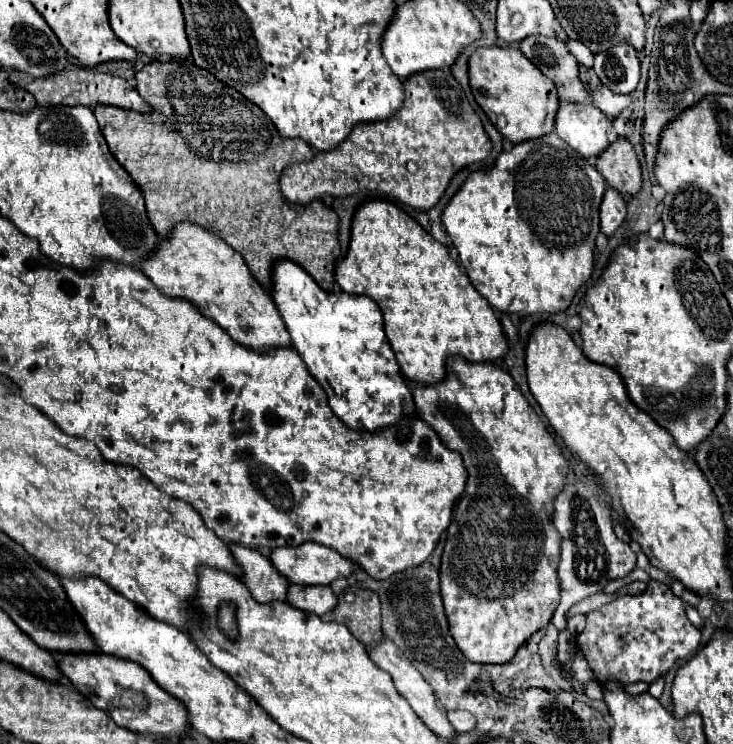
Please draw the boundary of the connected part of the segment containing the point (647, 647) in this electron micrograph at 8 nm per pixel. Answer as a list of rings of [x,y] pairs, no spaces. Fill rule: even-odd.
[[[650,581],[644,593],[624,595],[624,597],[608,603],[606,607],[602,607],[598,611],[590,611],[586,615],[586,629],[576,639],[576,661],[572,665],[568,665],[570,675],[566,671],[562,671],[562,677],[566,677],[566,679],[574,677],[578,683],[586,683],[586,681],[606,683],[606,679],[618,681],[620,685],[630,685],[636,681],[652,683],[658,677],[662,677],[670,667],[674,667],[676,661],[694,655],[698,645],[700,645],[700,629],[688,621],[682,599],[676,597],[668,585]]]

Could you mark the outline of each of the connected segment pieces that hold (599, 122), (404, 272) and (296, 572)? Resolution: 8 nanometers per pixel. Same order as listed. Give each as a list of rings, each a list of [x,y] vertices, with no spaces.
[[[562,101],[556,111],[554,129],[582,157],[596,157],[608,145],[610,121],[592,103],[566,103]]]
[[[368,199],[364,201],[362,205],[356,207],[354,211],[354,217],[352,217],[352,229],[350,229],[350,245],[348,245],[348,253],[346,257],[342,259],[342,263],[338,263],[336,271],[334,271],[334,277],[336,277],[336,283],[342,287],[342,291],[346,293],[356,293],[356,295],[366,295],[370,299],[376,301],[376,305],[380,307],[382,311],[382,317],[384,317],[384,331],[386,331],[386,339],[396,355],[396,361],[404,373],[404,377],[408,379],[414,379],[414,383],[434,383],[438,381],[442,375],[444,375],[444,361],[448,355],[462,355],[466,359],[472,359],[474,363],[480,363],[480,361],[494,361],[494,359],[500,359],[504,353],[506,353],[506,335],[502,331],[502,325],[500,325],[500,319],[496,315],[496,311],[490,307],[490,303],[478,295],[478,291],[474,289],[474,285],[470,283],[468,275],[460,269],[460,265],[448,255],[448,249],[438,243],[432,235],[428,235],[410,215],[406,215],[400,207],[396,207],[394,203],[386,201],[386,199]]]
[[[318,543],[298,547],[278,547],[270,555],[272,565],[292,583],[330,585],[336,579],[350,577],[354,563]]]

